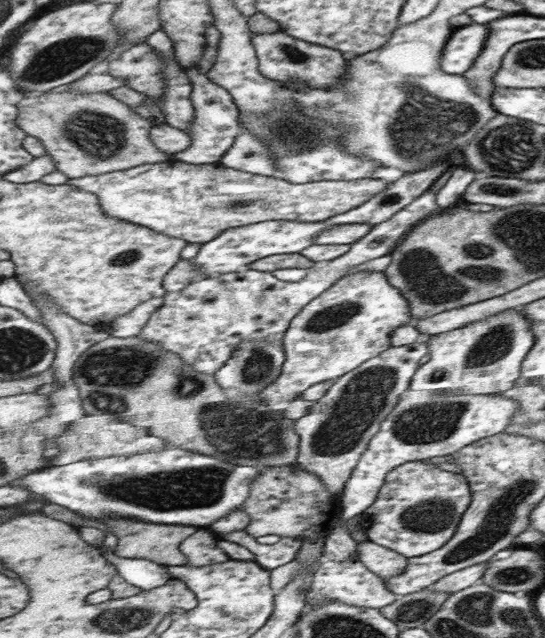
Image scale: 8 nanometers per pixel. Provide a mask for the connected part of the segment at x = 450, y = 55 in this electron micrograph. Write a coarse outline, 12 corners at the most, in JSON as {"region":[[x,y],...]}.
{"region":[[452,29],[439,67],[461,77],[476,62],[488,29]]}

